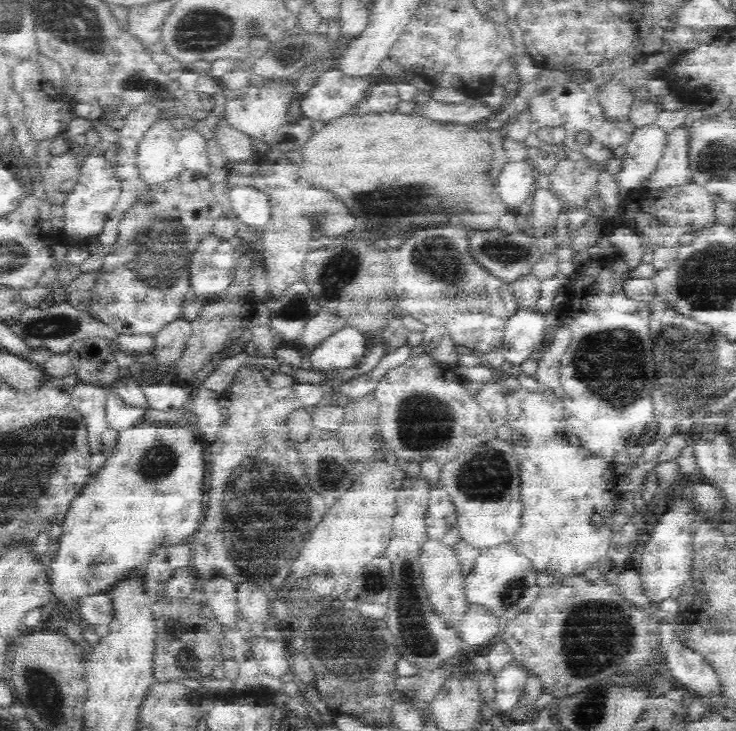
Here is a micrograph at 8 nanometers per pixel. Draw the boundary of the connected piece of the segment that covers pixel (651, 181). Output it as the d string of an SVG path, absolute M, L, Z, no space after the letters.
M687 127L676 128L667 134L666 148L656 170L642 184L641 189L662 190L692 184L693 174L690 170L687 151Z

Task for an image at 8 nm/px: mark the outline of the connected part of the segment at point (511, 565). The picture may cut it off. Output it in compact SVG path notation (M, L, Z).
M500 544L497 548L480 550L470 574L463 575L463 588L468 604L482 606L501 621L514 619L534 604L541 588L536 583L538 572L534 572L532 563L514 550L513 544Z

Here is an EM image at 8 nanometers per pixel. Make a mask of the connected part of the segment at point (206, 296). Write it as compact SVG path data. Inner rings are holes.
M207 234L190 256L190 289L204 302L220 299L232 285L236 253L230 241Z

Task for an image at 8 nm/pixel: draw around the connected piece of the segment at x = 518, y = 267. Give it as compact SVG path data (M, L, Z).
M497 228L487 231L469 230L468 252L471 260L484 270L490 272L492 276L508 284L516 282L520 276L526 276L533 270L534 264L542 259L542 254L534 246L534 236L528 232L516 231L507 234Z

